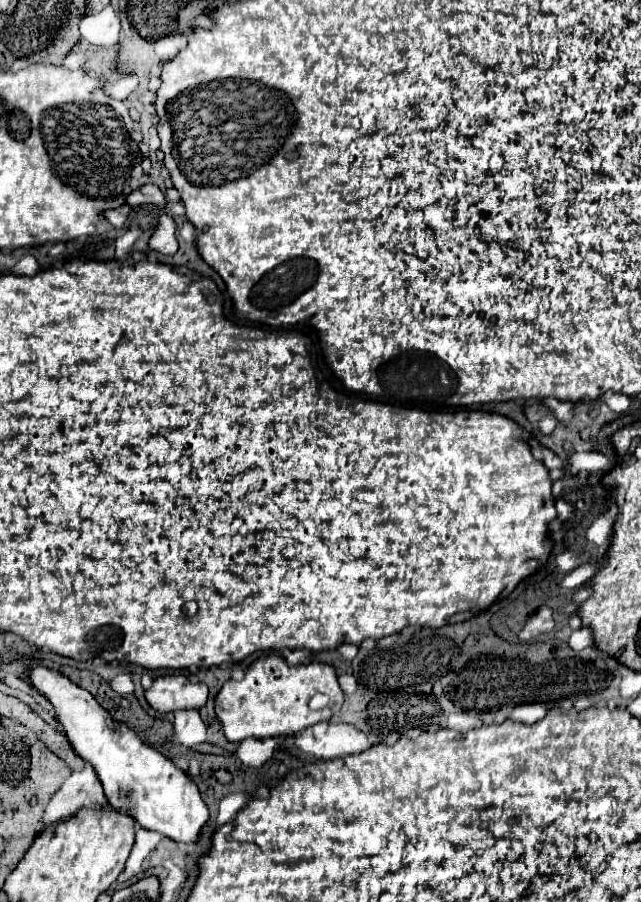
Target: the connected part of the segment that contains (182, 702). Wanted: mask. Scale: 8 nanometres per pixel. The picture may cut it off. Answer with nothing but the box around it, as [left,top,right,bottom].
[144,675,208,713]

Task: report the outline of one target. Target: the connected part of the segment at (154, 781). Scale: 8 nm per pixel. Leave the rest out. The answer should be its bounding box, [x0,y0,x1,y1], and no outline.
[30,667,208,845]

